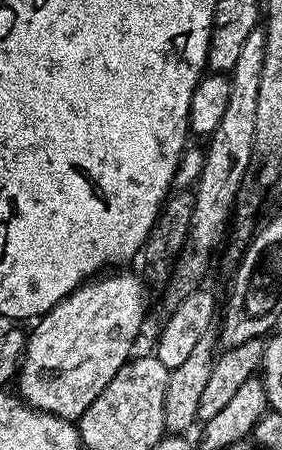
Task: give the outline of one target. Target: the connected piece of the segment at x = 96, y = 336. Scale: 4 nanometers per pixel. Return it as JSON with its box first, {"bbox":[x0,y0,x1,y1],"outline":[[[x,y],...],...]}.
{"bbox":[16,269,148,421],"outline":[[[126,269],[103,274],[77,287],[71,295],[61,299],[33,324],[34,332],[29,332],[22,370],[18,372],[16,380],[17,394],[27,406],[34,407],[37,411],[47,411],[59,415],[61,419],[77,421],[84,409],[88,409],[88,405],[92,405],[92,401],[104,393],[104,385],[108,385],[108,381],[112,381],[112,377],[116,377],[119,369],[131,358],[133,351],[130,350],[146,319],[146,299],[148,300],[148,292],[145,283],[137,274],[129,275]]]}

